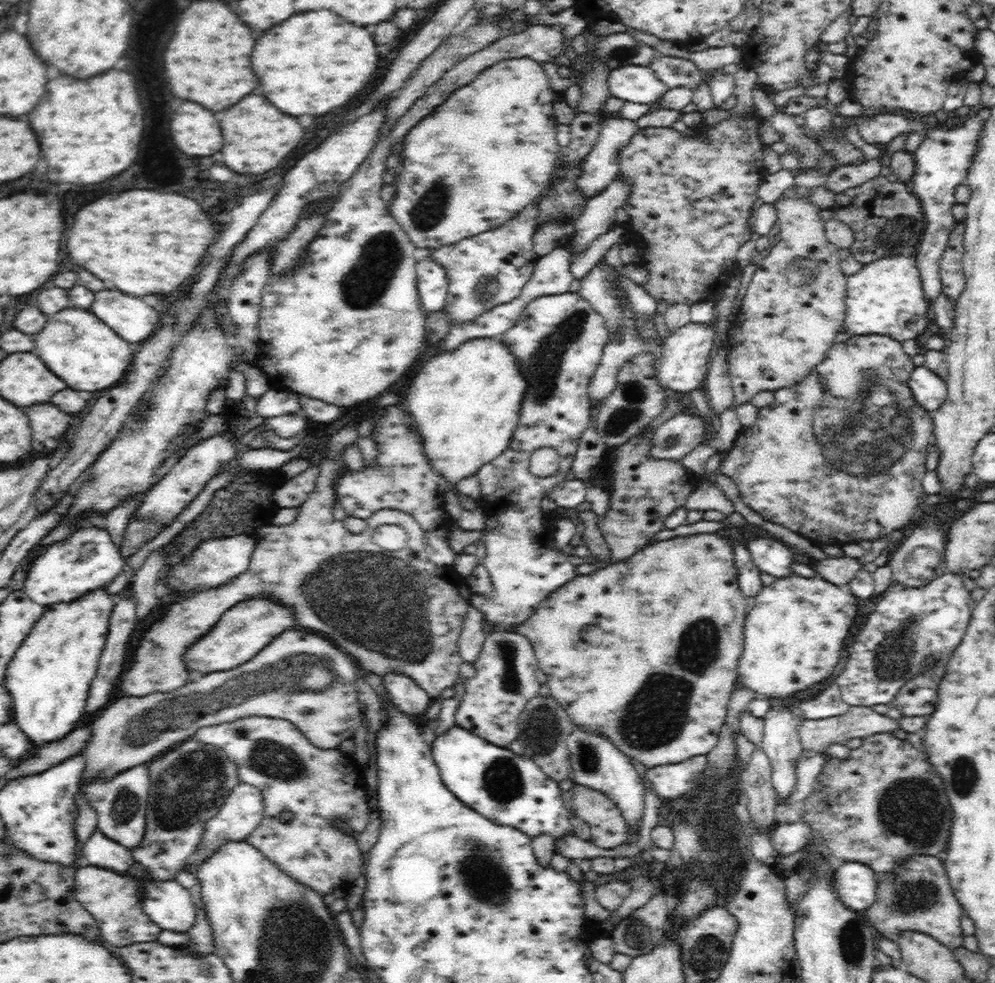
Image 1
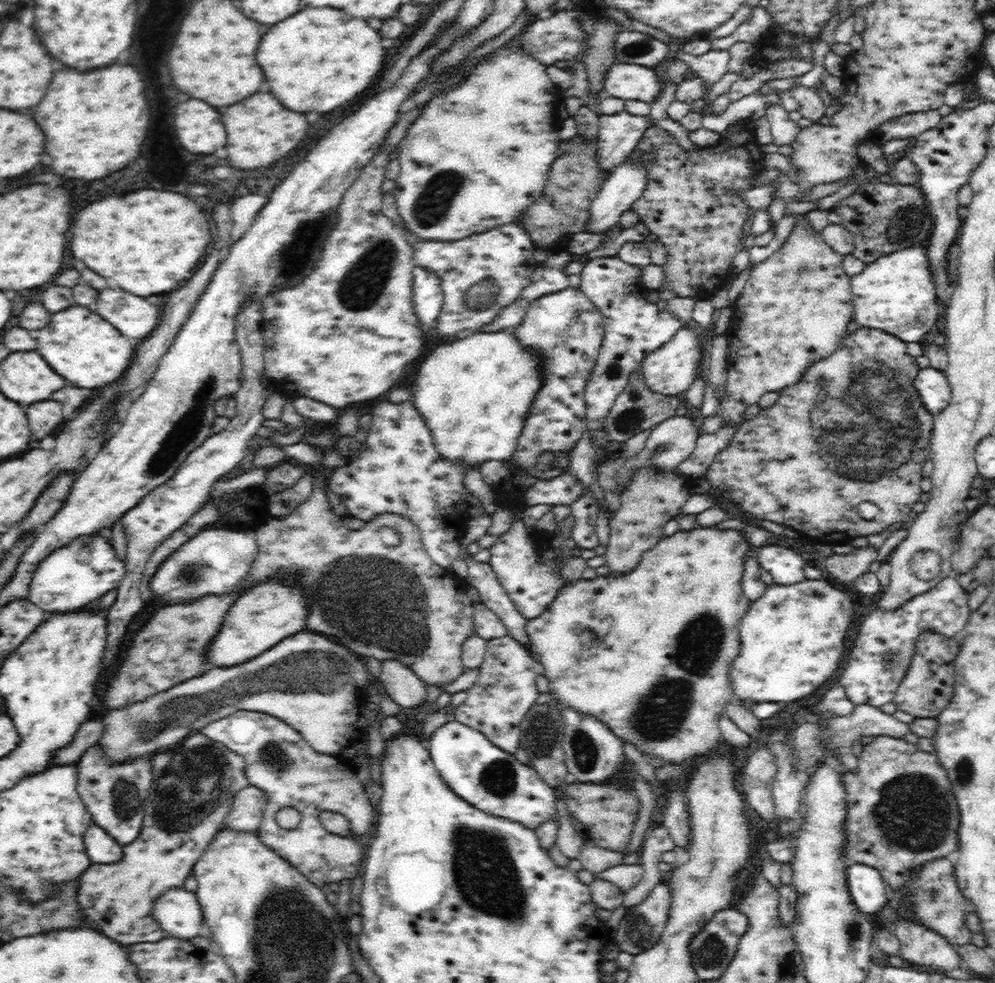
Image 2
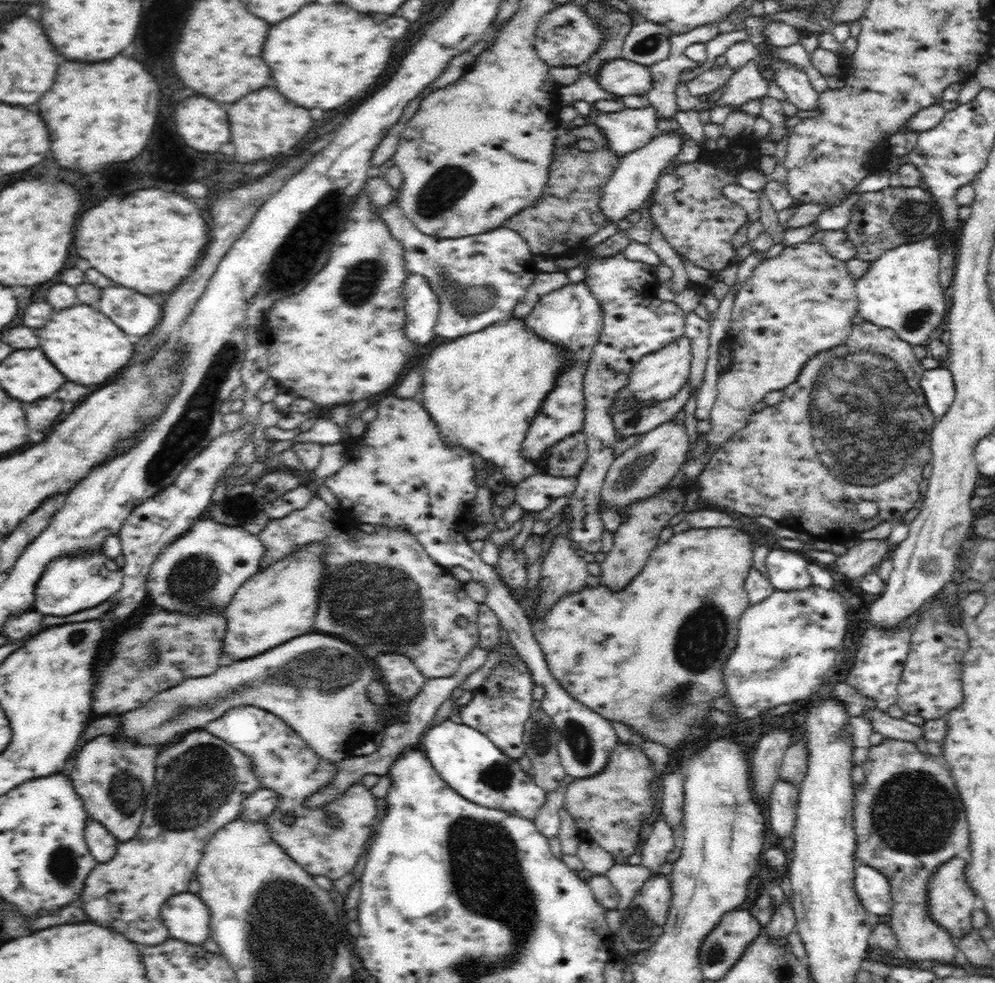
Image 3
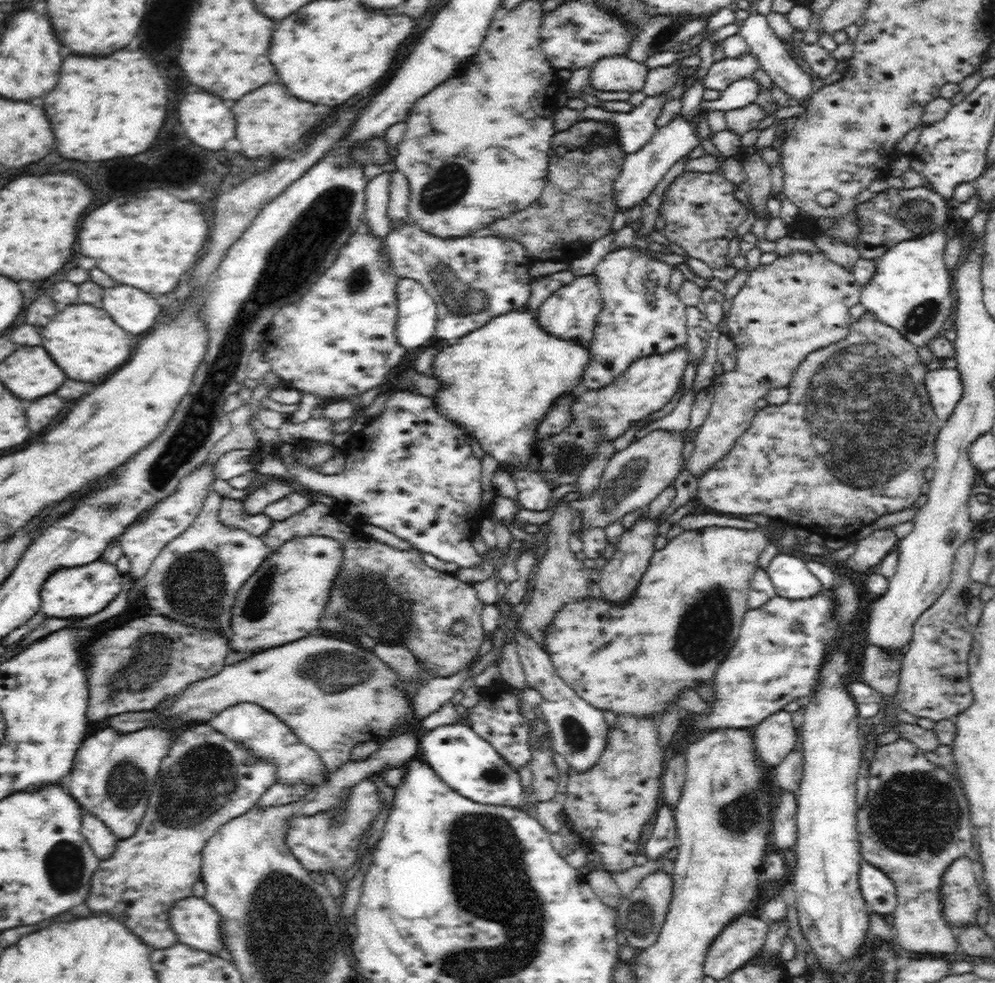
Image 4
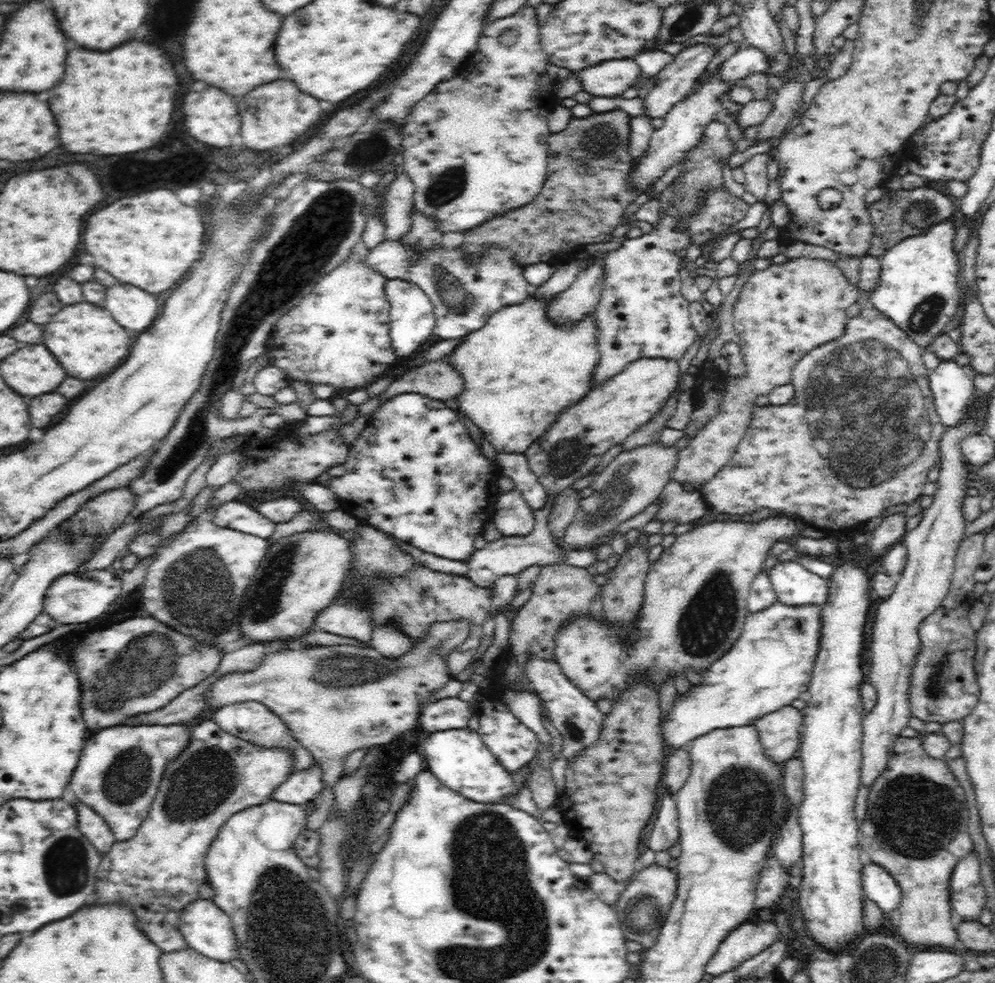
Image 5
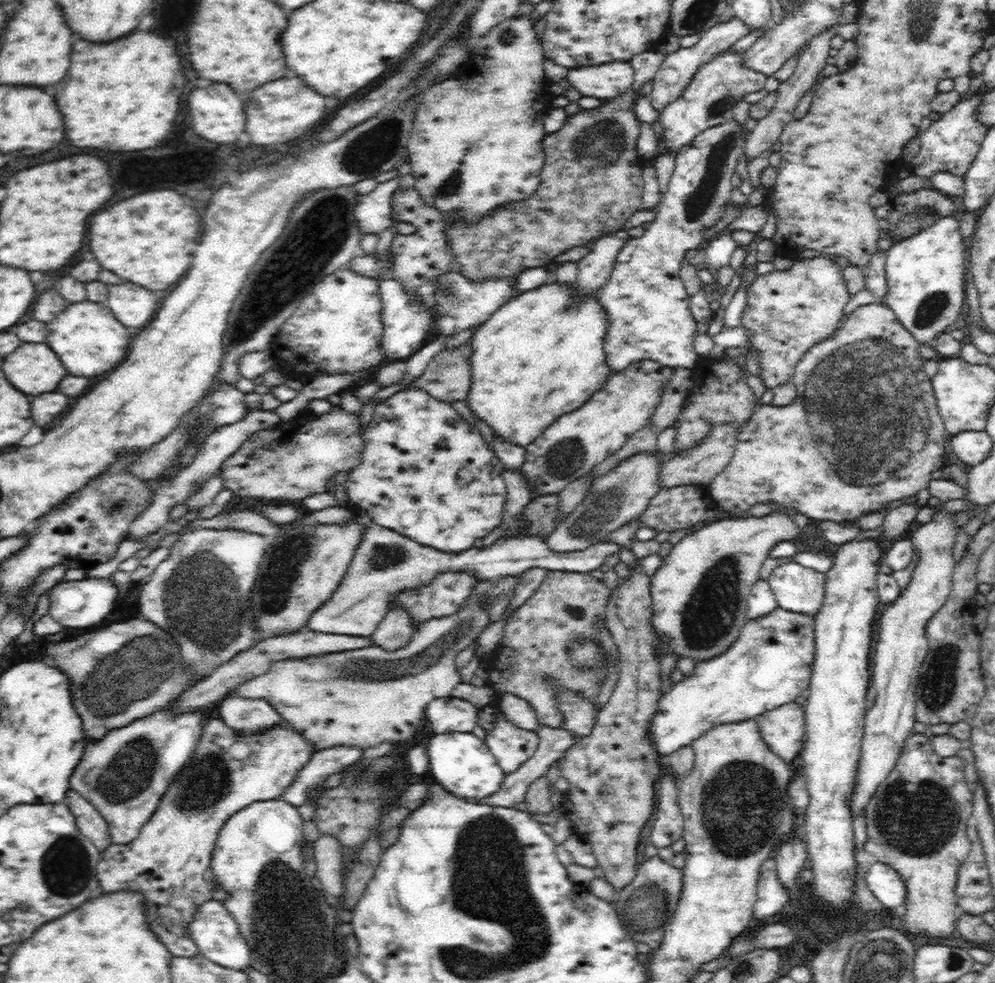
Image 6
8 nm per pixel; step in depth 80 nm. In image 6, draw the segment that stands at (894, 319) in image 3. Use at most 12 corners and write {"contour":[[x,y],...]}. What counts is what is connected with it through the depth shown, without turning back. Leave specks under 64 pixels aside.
{"contour":[[956,216],[886,252],[881,303],[919,344],[956,322],[966,254]]}

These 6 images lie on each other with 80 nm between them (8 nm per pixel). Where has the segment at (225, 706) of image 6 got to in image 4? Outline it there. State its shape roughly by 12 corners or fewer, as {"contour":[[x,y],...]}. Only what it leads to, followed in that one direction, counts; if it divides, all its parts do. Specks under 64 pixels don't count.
{"contour":[[246,701],[208,723],[254,757],[280,784],[316,787],[318,754],[285,722]]}

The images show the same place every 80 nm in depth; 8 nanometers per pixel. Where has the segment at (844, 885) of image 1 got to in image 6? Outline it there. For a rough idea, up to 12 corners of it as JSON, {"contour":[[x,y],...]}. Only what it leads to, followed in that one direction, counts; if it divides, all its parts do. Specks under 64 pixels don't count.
{"contour":[[890,866],[865,869],[865,883],[885,908],[905,903],[905,882]]}

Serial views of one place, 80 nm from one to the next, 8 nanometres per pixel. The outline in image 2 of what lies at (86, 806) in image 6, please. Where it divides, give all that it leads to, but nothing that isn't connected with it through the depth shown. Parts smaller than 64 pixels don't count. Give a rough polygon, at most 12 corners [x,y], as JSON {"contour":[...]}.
{"contour":[[96,824],[83,841],[92,863],[123,858],[122,845]]}

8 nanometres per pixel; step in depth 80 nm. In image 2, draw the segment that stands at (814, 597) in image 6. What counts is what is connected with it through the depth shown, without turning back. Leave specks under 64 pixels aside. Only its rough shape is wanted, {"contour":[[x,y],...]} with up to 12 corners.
{"contour":[[771,542],[756,549],[773,584],[806,579],[797,551]]}

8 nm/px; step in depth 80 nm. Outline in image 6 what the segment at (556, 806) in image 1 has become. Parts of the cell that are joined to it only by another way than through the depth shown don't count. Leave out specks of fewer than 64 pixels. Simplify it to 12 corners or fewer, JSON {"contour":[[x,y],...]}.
{"contour":[[470,732],[424,748],[434,780],[459,798],[493,796],[507,776]]}

